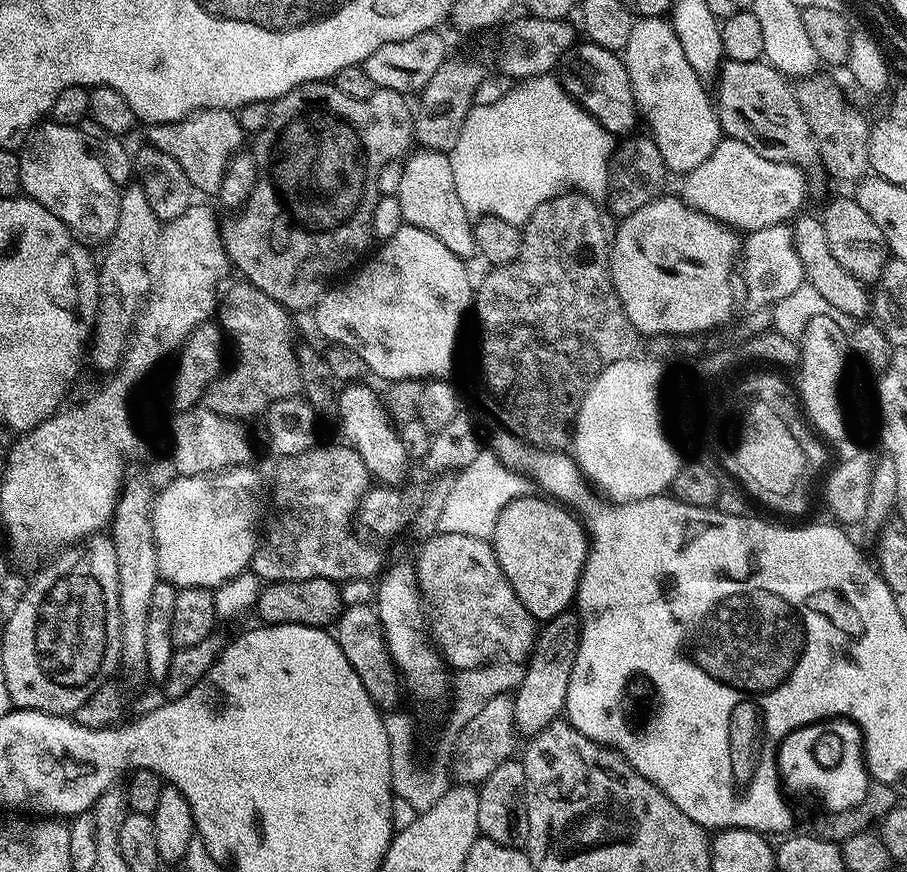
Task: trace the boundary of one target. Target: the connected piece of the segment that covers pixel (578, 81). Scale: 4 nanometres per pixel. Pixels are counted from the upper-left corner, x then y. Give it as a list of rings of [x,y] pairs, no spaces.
[[[580,42],[569,51],[563,68],[562,83],[572,99],[581,104],[607,132],[613,137],[624,138],[637,131],[638,109],[630,86],[630,74],[626,74],[626,66],[617,53],[591,42]]]

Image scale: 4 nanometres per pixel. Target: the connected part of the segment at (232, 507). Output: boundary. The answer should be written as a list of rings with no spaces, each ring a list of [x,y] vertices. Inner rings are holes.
[[[241,466],[206,476],[177,475],[161,492],[159,489],[152,506],[152,537],[158,554],[158,570],[167,583],[176,585],[177,589],[215,590],[251,565],[258,543],[256,491],[260,488],[260,476],[254,469]]]

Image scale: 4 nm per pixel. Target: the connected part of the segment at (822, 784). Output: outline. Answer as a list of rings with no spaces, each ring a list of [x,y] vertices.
[[[834,718],[827,721],[830,730],[834,728],[834,736],[838,740],[846,740],[846,762],[831,770],[820,765],[815,748],[823,735],[825,723],[801,725],[789,732],[780,743],[776,752],[776,769],[781,785],[791,794],[817,792],[828,812],[844,811],[856,807],[867,794],[870,785],[870,774],[863,749],[863,736],[855,723],[847,718]]]

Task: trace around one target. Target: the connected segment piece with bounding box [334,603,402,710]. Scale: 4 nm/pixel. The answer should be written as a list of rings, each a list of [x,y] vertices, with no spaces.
[[[371,603],[347,605],[334,621],[334,635],[342,654],[346,654],[346,662],[354,666],[354,674],[358,674],[358,682],[366,686],[366,694],[376,703],[377,708],[392,708],[402,696],[402,681],[396,663],[392,661],[390,650],[386,646],[386,638],[382,630],[380,615]]]

